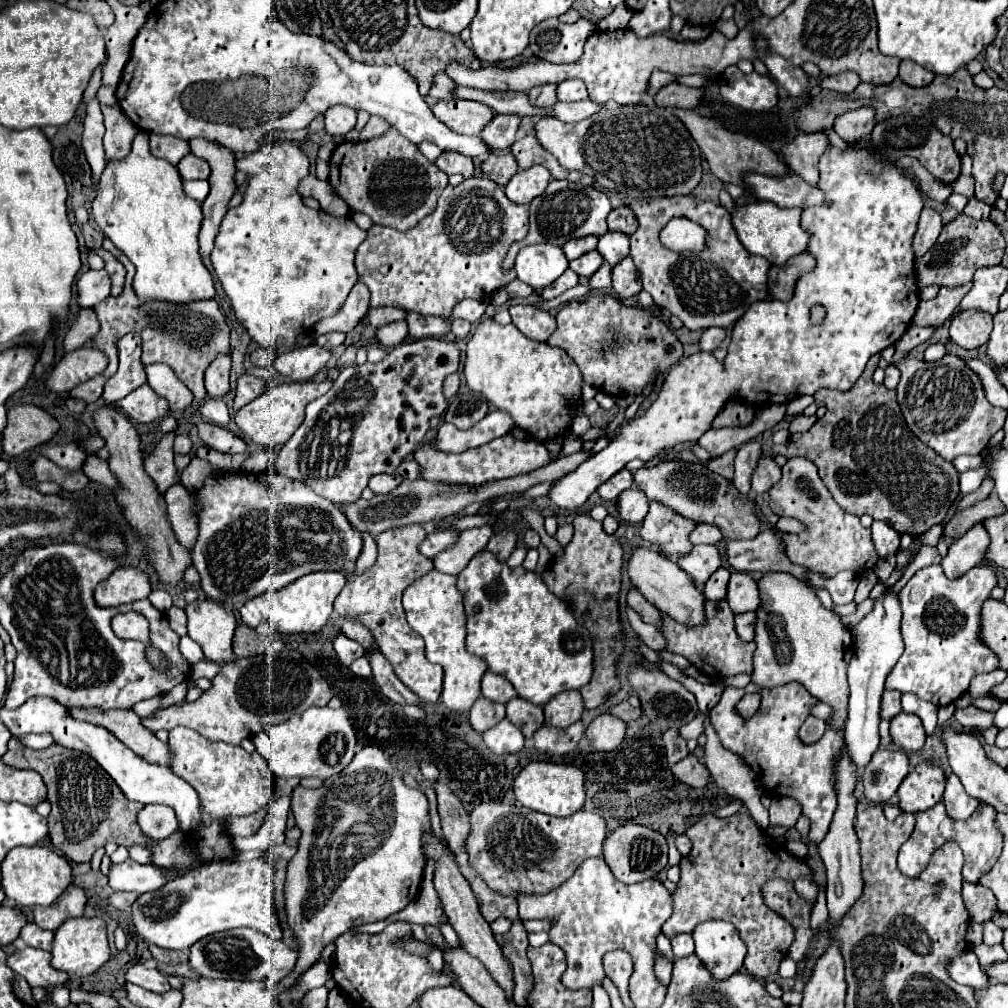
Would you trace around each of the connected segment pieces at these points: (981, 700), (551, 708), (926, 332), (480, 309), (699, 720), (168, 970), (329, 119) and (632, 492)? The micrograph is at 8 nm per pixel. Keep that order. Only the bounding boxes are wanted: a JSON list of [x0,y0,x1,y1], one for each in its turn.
[[972,697,1000,711],[544,691,584,729],[894,325,934,361],[452,299,488,323],[680,713,706,739],[150,945,198,979],[324,105,356,135],[618,487,648,523]]

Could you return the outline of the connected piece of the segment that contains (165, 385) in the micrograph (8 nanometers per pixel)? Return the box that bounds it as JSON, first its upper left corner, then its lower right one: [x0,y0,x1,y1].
[146,363,194,413]

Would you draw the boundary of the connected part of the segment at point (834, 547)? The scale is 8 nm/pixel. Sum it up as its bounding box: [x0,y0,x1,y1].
[768,457,878,575]

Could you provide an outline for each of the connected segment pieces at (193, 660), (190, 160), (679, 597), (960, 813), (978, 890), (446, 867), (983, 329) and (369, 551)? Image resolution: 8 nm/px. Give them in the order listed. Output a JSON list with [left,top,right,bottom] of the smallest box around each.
[[179,635,205,665],[176,153,210,179],[628,549,704,627],[944,773,980,819],[962,881,998,923],[424,835,514,995],[950,309,992,349],[356,535,376,575]]

